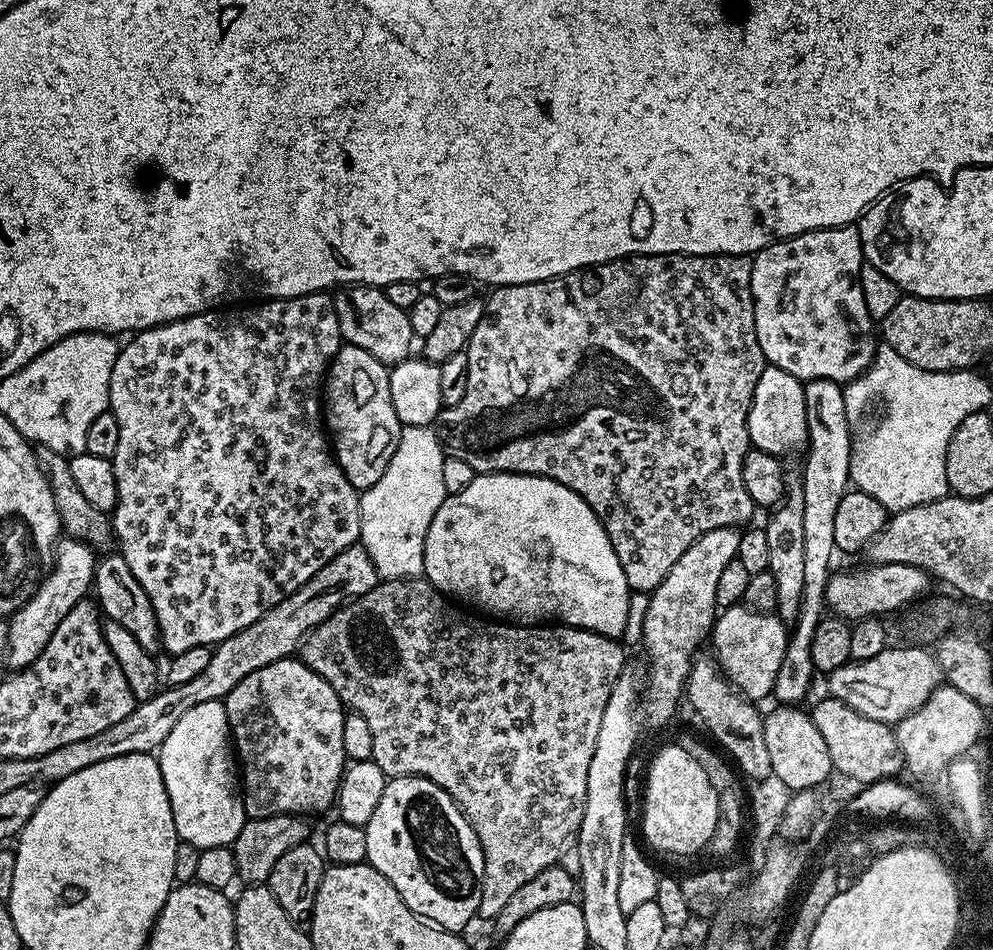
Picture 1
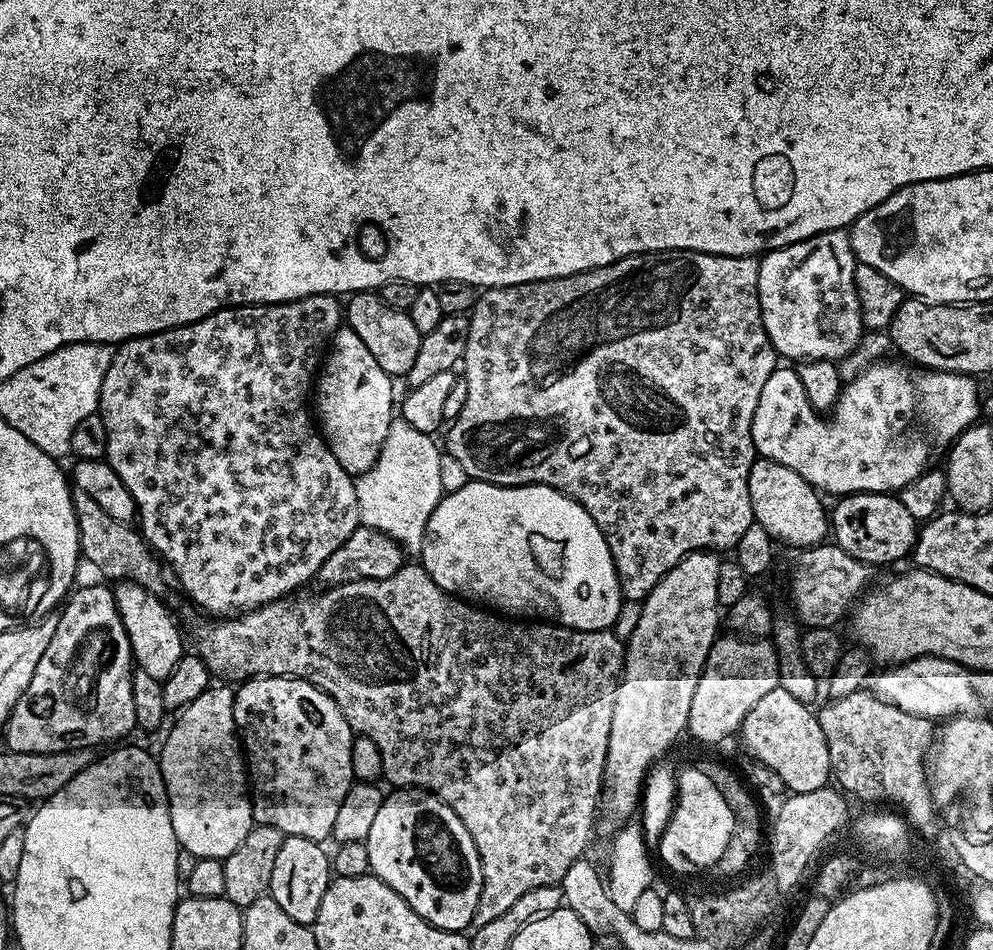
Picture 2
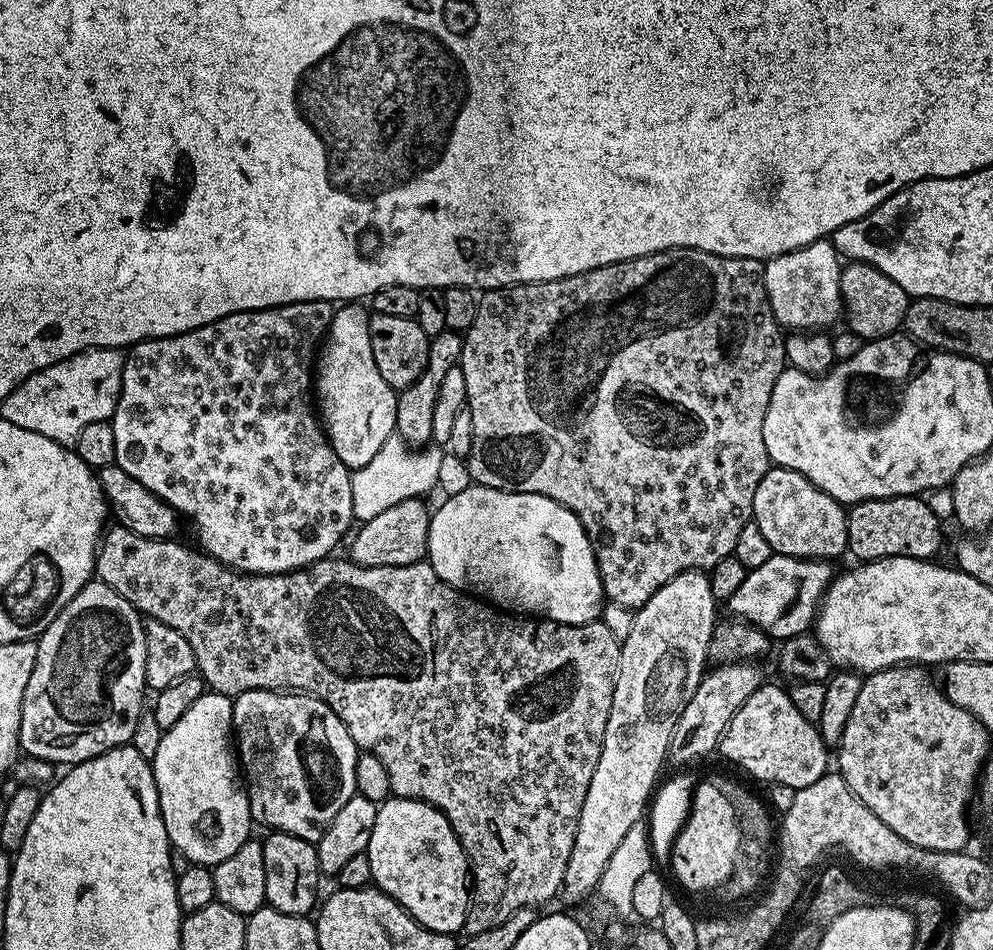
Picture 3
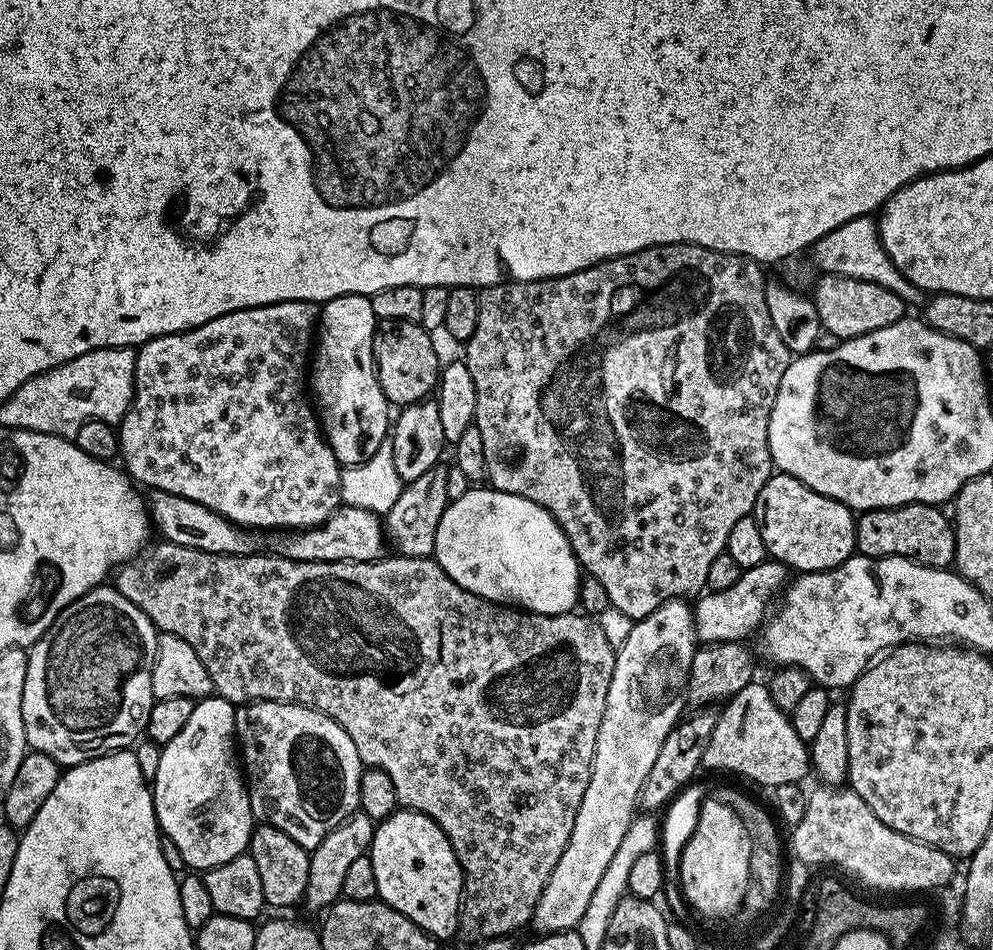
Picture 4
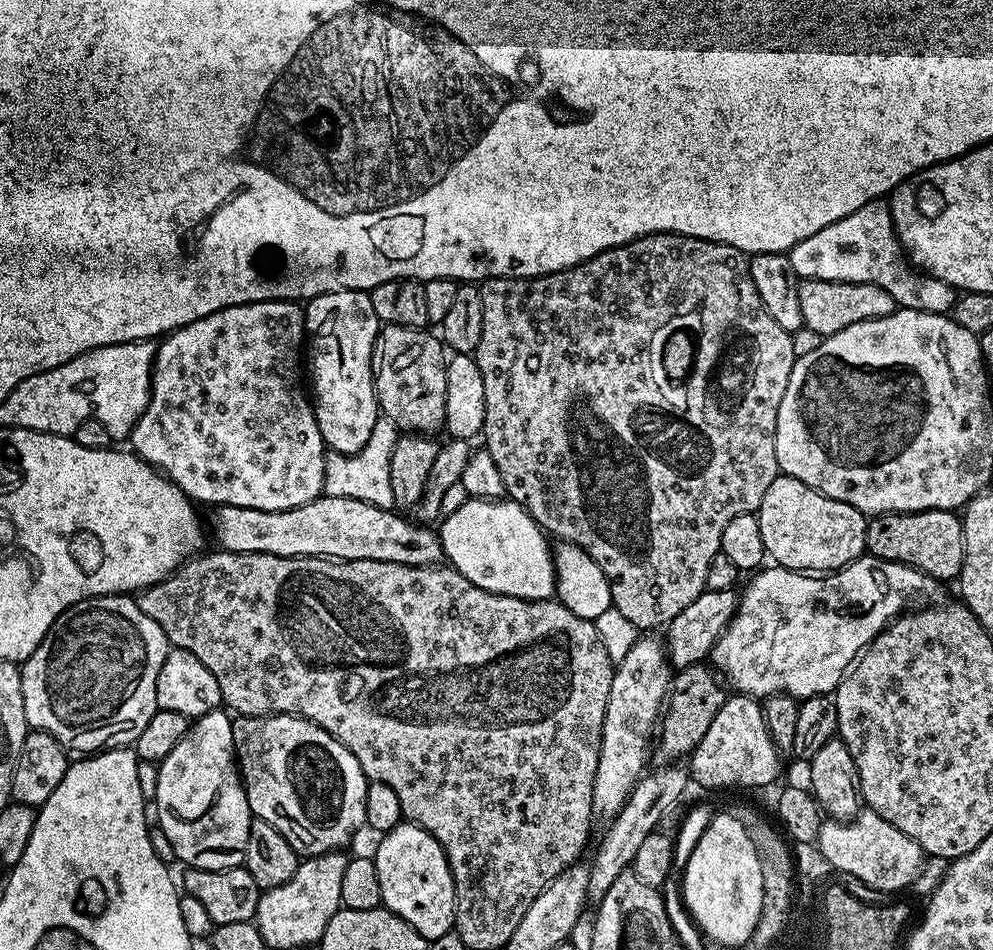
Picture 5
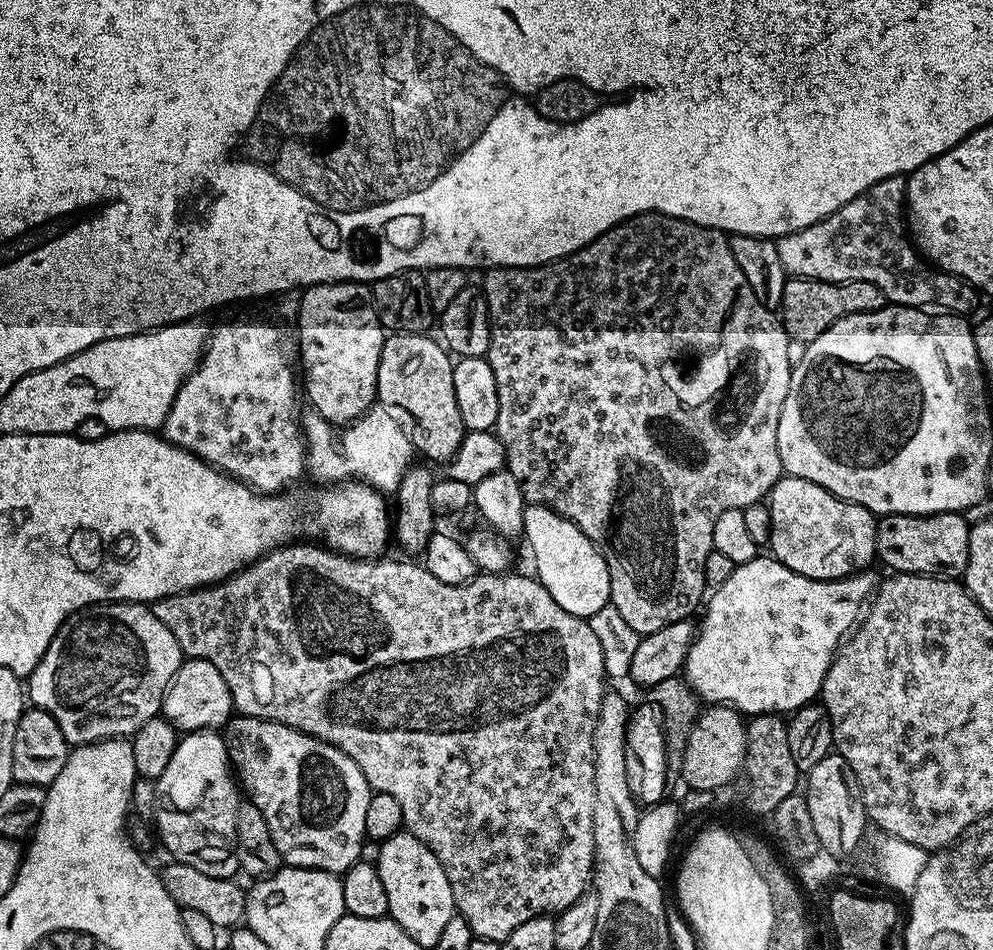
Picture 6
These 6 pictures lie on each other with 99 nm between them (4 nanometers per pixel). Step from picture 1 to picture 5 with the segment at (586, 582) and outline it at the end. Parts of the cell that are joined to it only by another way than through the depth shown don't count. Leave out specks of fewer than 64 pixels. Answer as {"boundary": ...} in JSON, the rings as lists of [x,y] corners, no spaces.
{"boundary":[[[470,498],[441,521],[438,535],[443,544],[445,559],[457,572],[480,589],[523,600],[547,600],[555,595],[555,559],[544,530],[524,508],[509,500]]]}

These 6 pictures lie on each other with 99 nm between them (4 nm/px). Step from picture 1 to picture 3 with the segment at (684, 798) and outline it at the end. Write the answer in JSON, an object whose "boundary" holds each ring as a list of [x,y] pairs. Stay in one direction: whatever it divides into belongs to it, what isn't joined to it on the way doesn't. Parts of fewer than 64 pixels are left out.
{"boundary":[[[714,782],[697,783],[693,790],[692,808],[684,828],[673,843],[670,871],[684,888],[692,892],[704,892],[707,888],[727,885],[732,877],[736,861],[742,855],[740,822],[736,818],[736,807],[718,790]]]}

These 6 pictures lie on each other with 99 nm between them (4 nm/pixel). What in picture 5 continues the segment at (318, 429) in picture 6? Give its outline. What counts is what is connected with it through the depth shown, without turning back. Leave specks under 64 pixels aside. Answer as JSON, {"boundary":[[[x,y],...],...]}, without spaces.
{"boundary":[[[381,418],[376,421],[374,434],[370,434],[370,442],[366,442],[366,446],[362,446],[360,452],[347,456],[341,452],[329,451],[324,461],[323,495],[334,498],[358,498],[379,508],[392,508],[396,499],[394,490],[390,490],[390,454],[394,454],[397,435],[396,423]]]}

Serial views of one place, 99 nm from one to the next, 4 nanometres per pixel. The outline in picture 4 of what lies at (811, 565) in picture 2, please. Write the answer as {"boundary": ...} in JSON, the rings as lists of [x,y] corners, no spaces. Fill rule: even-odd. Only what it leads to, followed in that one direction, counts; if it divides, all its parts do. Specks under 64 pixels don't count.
{"boundary":[[[769,558],[758,566],[743,569],[738,582],[734,582],[730,590],[705,591],[694,604],[697,641],[701,645],[747,641],[749,639],[747,636],[752,631],[753,635],[765,623],[774,601],[783,593],[789,580],[788,565]],[[772,599],[774,599],[773,604]]]}

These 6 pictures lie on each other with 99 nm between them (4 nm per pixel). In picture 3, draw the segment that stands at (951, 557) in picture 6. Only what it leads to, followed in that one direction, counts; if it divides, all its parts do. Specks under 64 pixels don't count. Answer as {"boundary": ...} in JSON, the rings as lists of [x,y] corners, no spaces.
{"boundary":[[[895,496],[894,498],[863,500],[851,505],[847,509],[848,525],[846,526],[846,534],[848,535],[848,552],[851,555],[856,555],[855,559],[860,562],[894,558],[895,556],[905,556],[915,560],[932,560],[935,557],[935,552],[939,550],[944,536],[940,533],[940,520],[936,517],[935,510],[924,500],[927,499],[920,496]]]}

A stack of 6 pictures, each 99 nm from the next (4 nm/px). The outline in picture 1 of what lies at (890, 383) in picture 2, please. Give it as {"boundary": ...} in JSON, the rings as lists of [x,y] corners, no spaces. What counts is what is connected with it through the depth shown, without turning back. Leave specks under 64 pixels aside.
{"boundary":[[[766,366],[758,386],[754,386],[754,398],[748,415],[748,439],[752,448],[769,452],[771,456],[784,458],[787,452],[796,452],[808,443],[804,384],[786,370]]]}

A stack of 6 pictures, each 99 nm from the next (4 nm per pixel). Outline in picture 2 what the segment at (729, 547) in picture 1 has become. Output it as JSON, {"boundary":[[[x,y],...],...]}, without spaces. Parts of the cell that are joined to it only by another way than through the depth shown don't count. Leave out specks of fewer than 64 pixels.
{"boundary":[[[710,551],[691,552],[686,558],[682,558],[682,562],[678,562],[678,566],[674,566],[674,570],[670,570],[658,582],[658,586],[654,586],[654,590],[641,603],[641,617],[638,618],[638,626],[635,627],[631,637],[626,641],[626,651],[624,654],[624,667],[622,675],[616,685],[616,697],[614,698],[614,718],[610,722],[610,742],[608,743],[608,753],[606,754],[606,762],[604,763],[604,782],[600,793],[598,804],[604,812],[613,820],[616,826],[633,819],[632,811],[637,811],[638,805],[641,803],[641,791],[644,786],[645,776],[648,770],[657,760],[665,755],[664,752],[682,733],[687,729],[688,719],[690,718],[690,702],[694,698],[694,689],[698,686],[698,678],[704,669],[706,658],[710,654],[713,642],[718,638],[716,632],[716,623],[721,623],[722,612],[716,603],[718,598],[718,566],[721,557],[717,553]]]}

